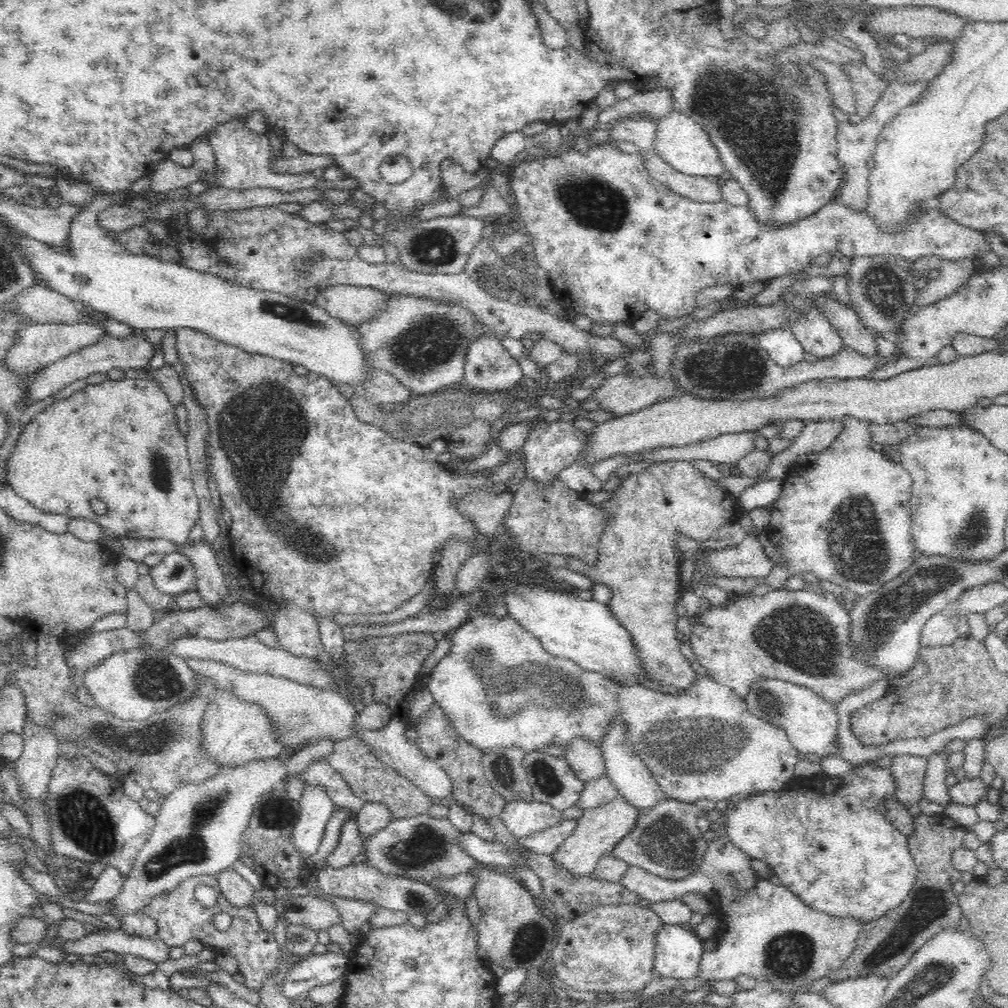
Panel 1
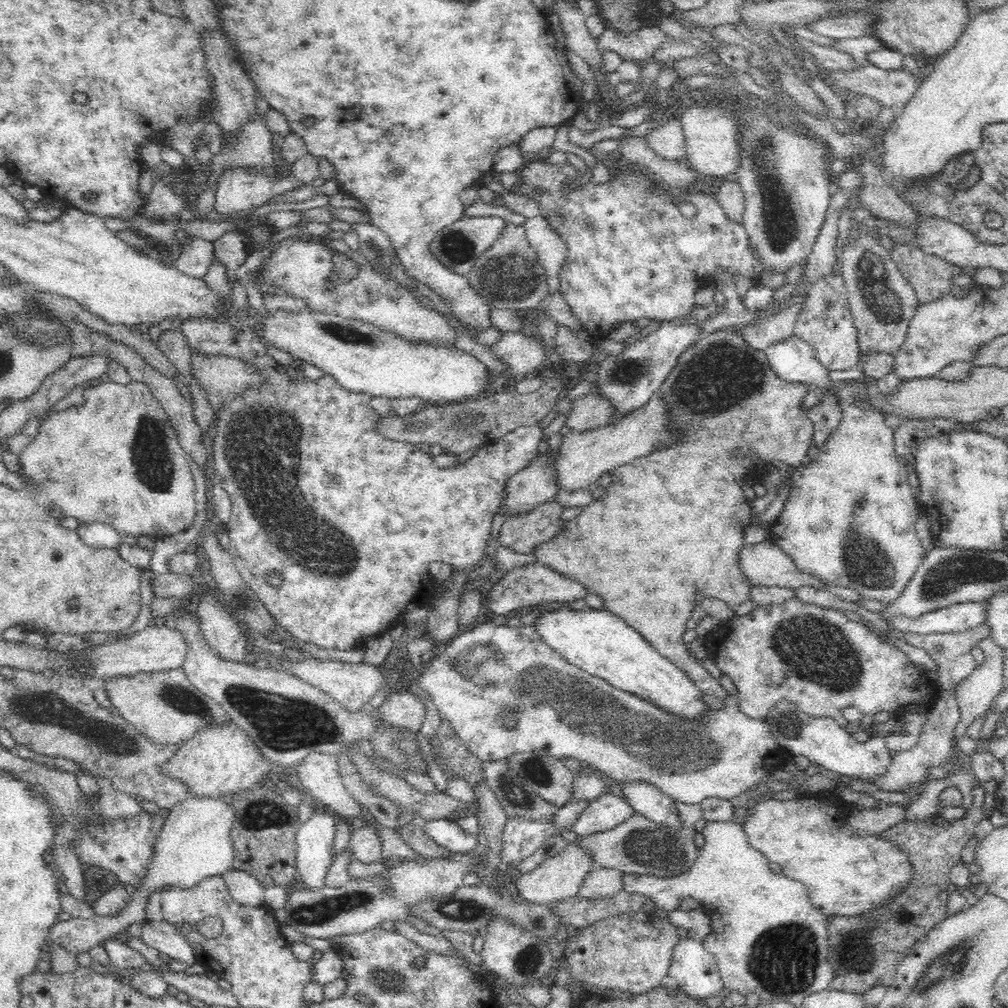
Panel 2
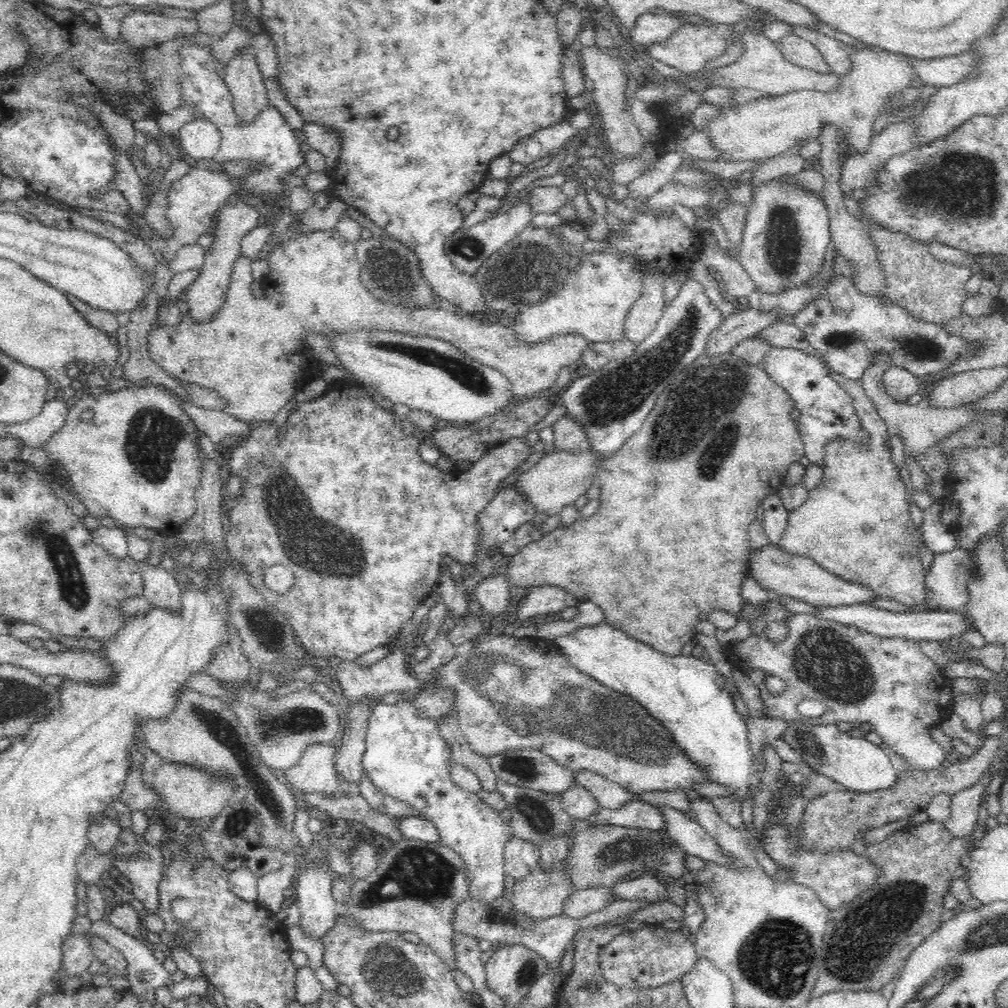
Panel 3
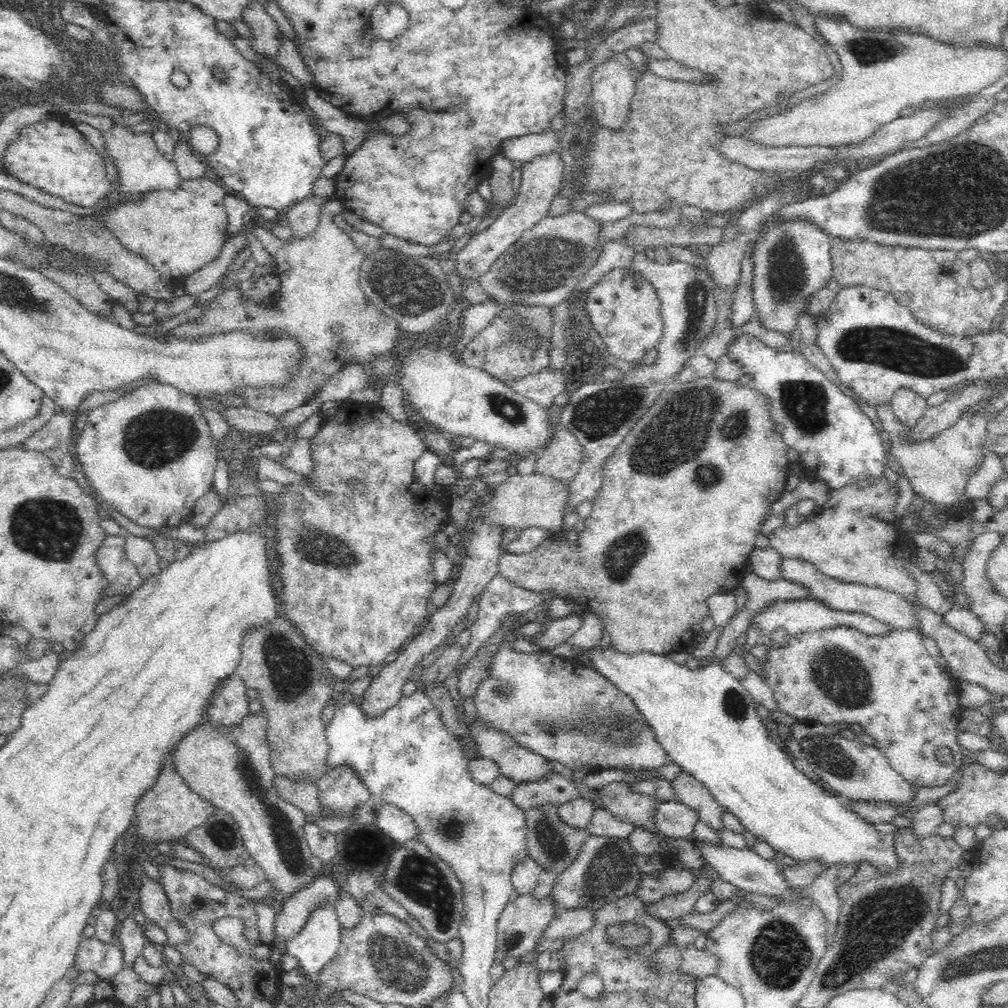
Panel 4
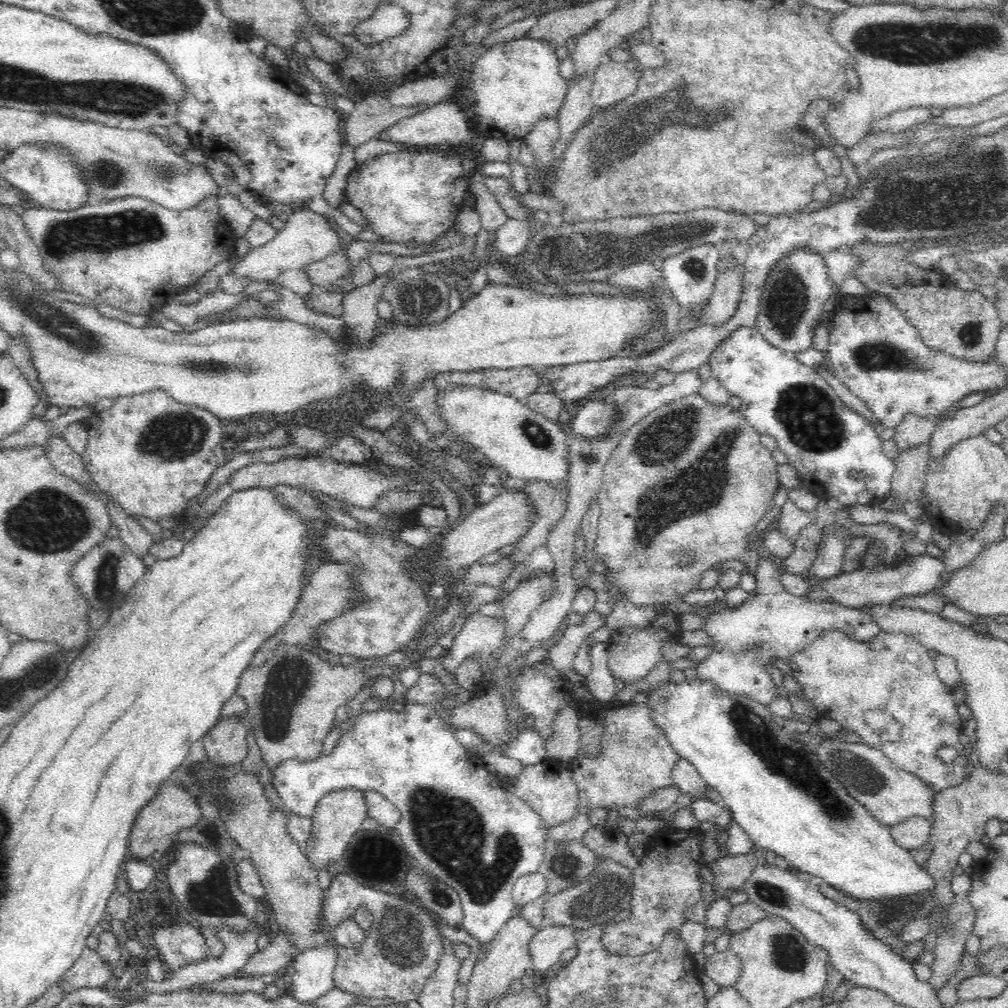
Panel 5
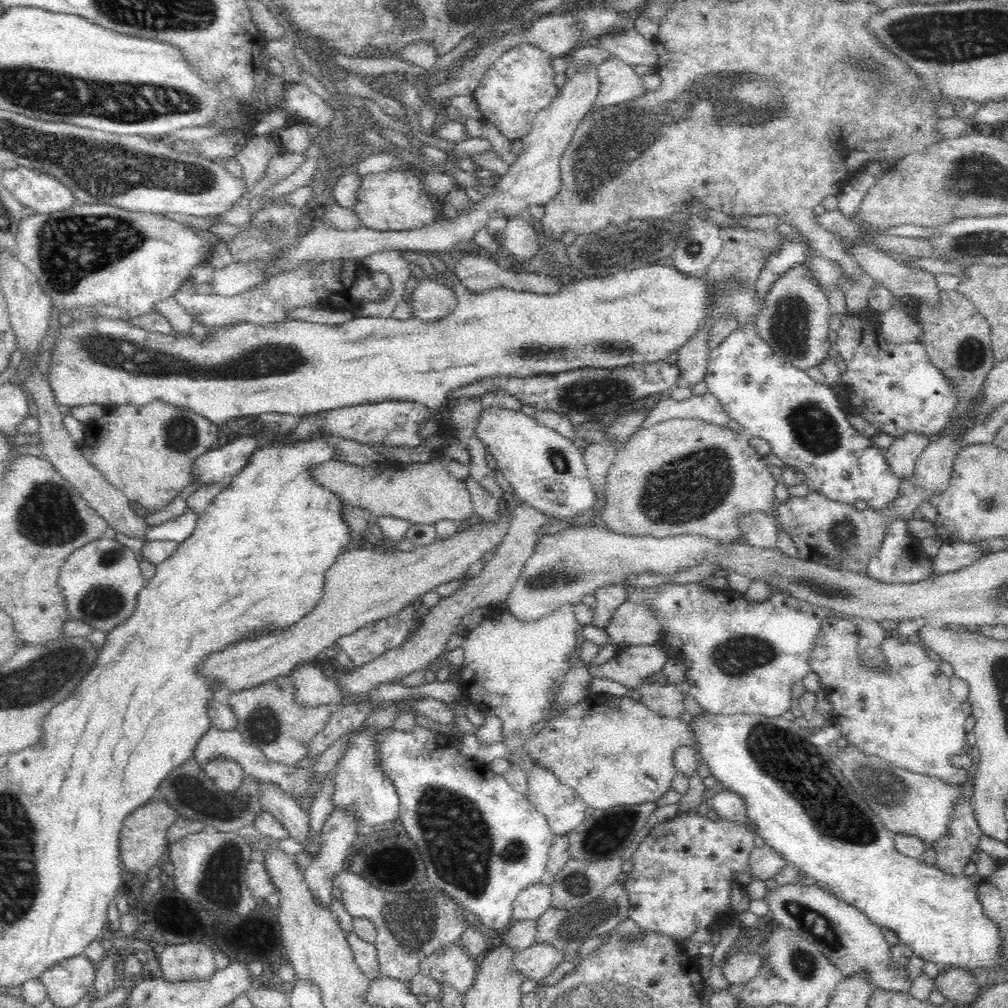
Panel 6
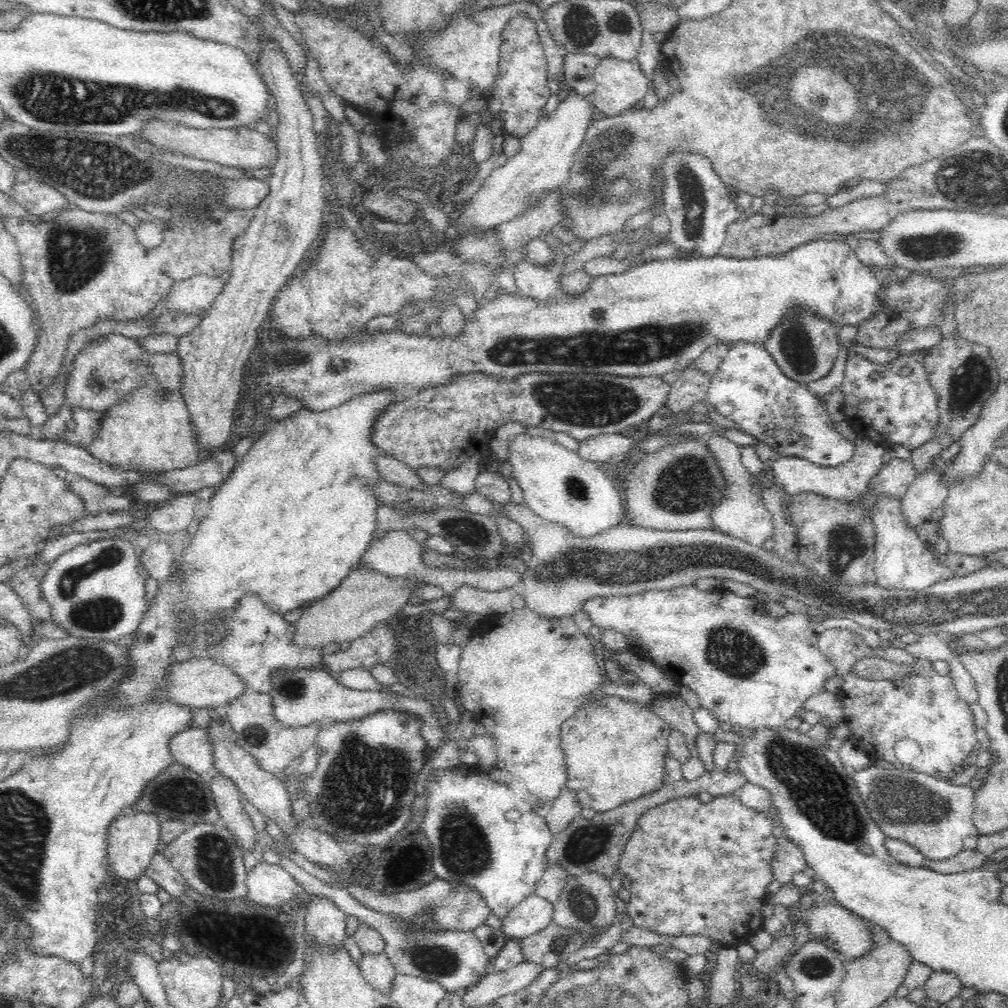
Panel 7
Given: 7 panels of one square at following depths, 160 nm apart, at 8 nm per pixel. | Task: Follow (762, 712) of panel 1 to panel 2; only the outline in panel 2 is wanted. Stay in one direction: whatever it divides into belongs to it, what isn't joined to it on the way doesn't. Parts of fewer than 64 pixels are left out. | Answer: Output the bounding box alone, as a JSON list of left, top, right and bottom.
[765,700,893,780]

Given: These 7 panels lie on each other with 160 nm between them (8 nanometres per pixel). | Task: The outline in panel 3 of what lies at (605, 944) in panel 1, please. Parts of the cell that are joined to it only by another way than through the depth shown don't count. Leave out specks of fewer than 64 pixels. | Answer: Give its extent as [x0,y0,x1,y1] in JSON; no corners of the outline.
[598,926,698,988]

